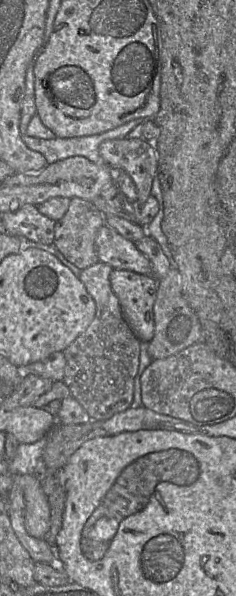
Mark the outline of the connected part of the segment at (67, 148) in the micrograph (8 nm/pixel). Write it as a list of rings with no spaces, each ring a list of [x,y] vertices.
[[[133,119],[112,130],[101,134],[80,136],[80,137],[54,137],[52,139],[43,139],[31,137],[23,134],[22,140],[32,150],[40,152],[46,158],[48,164],[59,160],[83,156],[93,163],[101,163],[102,159],[99,153],[99,147],[102,142],[111,139],[121,139],[128,135],[137,125],[142,124],[147,119]]]

